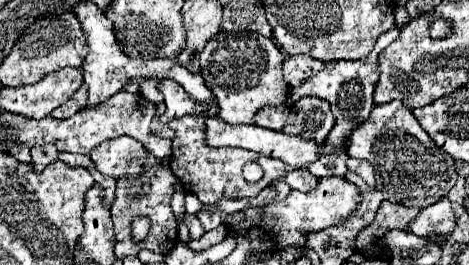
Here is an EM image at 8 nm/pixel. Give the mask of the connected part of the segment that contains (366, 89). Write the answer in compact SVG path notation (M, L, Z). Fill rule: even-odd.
M395 27L393 31L387 31L385 35L381 35L375 43L375 49L371 51L369 57L365 59L359 59L357 63L345 63L345 61L339 61L339 63L327 63L325 65L325 71L319 71L317 75L313 75L311 79L307 79L301 87L295 87L289 91L289 99L287 99L287 105L293 105L297 103L301 97L305 95L313 95L313 97L319 97L319 99L325 99L329 105L331 105L331 111L335 115L335 125L333 129L329 131L327 135L327 141L325 141L325 147L319 155L319 159L315 163L309 165L309 171L317 177L331 177L331 175L339 175L343 177L347 173L347 161L345 159L331 159L333 155L347 155L345 151L345 141L347 137L363 123L367 121L371 109L373 109L373 91L375 91L375 85L379 81L379 69L377 69L377 57L379 53L383 51L383 47L387 47L389 43L393 43L399 35L399 29Z

